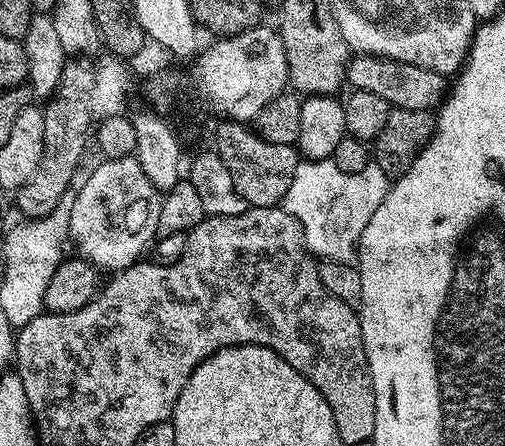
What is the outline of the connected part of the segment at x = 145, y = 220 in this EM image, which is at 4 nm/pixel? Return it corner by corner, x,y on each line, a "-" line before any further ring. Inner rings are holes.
133,156
109,158
100,163
84,180
83,187
74,191
69,238
79,249
78,257
100,271
118,272
140,261
156,241
163,199
161,191
141,172
141,164

